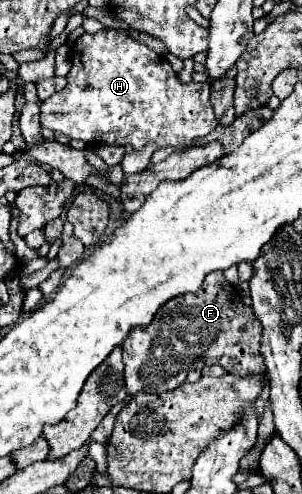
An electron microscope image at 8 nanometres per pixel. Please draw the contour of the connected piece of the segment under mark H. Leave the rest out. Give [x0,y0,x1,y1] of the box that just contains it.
[40,31,216,149]

